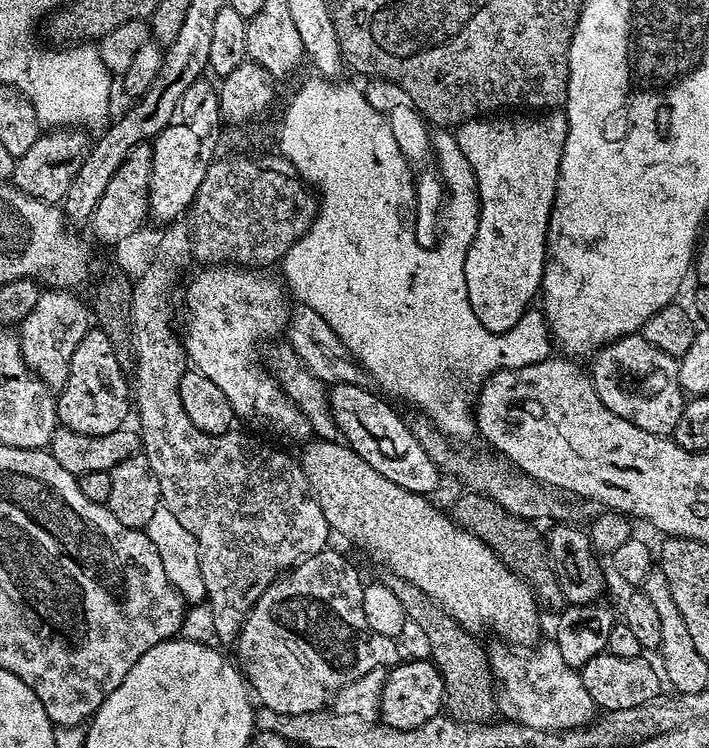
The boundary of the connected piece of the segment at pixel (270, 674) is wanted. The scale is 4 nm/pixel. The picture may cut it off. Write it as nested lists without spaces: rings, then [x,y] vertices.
[[[331,550],[306,557],[273,581],[250,610],[234,643],[235,659],[261,705],[279,714],[318,712],[328,706],[324,704],[331,705],[336,695],[350,682],[362,678],[362,674],[370,674],[375,668],[388,670],[401,663],[401,645],[393,637],[362,630],[364,613],[356,609],[364,590],[359,570],[342,553]]]

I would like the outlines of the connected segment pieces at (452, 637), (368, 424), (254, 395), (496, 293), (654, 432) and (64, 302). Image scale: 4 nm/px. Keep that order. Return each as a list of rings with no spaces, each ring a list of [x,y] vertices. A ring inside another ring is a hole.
[[[385,575],[383,584],[394,590],[394,598],[402,602],[405,617],[422,626],[423,633],[430,641],[430,659],[442,674],[444,683],[444,708],[447,715],[462,723],[484,723],[491,721],[497,714],[498,688],[494,683],[492,668],[488,664],[485,648],[483,649],[463,628],[461,621],[446,614],[425,591],[414,586],[400,576]]]
[[[333,384],[328,388],[330,410],[332,411],[334,422],[340,431],[343,443],[360,455],[370,466],[374,466],[374,470],[378,470],[378,474],[382,474],[382,478],[390,478],[390,482],[398,482],[398,486],[402,486],[411,492],[431,494],[430,492],[434,491],[440,484],[440,472],[436,469],[435,462],[432,461],[433,453],[425,447],[421,437],[413,431],[410,424],[407,424],[387,404],[389,401],[383,395],[377,394],[375,391],[373,392],[364,384]]]
[[[230,266],[204,270],[200,284],[188,290],[188,329],[182,332],[184,351],[191,367],[206,374],[226,394],[237,421],[245,420],[249,429],[261,428],[272,436],[307,441],[310,429],[300,407],[286,398],[262,363],[262,345],[275,341],[279,337],[276,335],[287,329],[290,315],[285,285],[277,277],[276,281],[264,275],[268,274]]]
[[[548,110],[543,114],[520,114],[517,120],[507,120],[507,115],[500,114],[497,120],[488,120],[492,118],[477,118],[468,120],[455,129],[454,135],[458,142],[458,150],[462,150],[462,154],[466,154],[466,162],[470,162],[470,166],[474,170],[474,178],[476,179],[476,194],[480,202],[480,217],[478,218],[478,230],[474,234],[471,246],[468,247],[468,253],[464,259],[464,273],[466,274],[466,294],[470,298],[470,306],[474,310],[474,314],[478,318],[478,322],[482,322],[482,326],[486,326],[486,330],[491,332],[508,332],[522,318],[524,312],[529,311],[532,299],[537,299],[538,293],[541,291],[544,283],[544,260],[548,256],[548,223],[550,222],[550,214],[552,213],[552,203],[556,197],[556,187],[558,186],[558,174],[560,173],[560,163],[562,162],[562,154],[566,146],[566,138],[568,137],[568,117],[563,111]]]
[[[633,334],[599,349],[590,363],[594,390],[610,411],[618,414],[618,418],[626,418],[635,431],[637,428],[640,432],[649,432],[655,438],[671,437],[686,403],[686,393],[679,382],[677,357],[658,350],[658,346],[650,346],[643,335]]]
[[[53,288],[41,291],[34,310],[18,325],[18,339],[22,358],[26,366],[44,383],[49,390],[63,388],[70,374],[70,358],[78,350],[78,342],[86,335],[90,327],[90,308],[76,297],[72,290]]]

